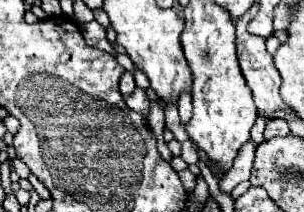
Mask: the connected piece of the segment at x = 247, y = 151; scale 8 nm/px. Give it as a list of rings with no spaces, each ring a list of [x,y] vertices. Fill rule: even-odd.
[[[249,139],[241,149],[241,153],[237,155],[239,159],[233,163],[233,167],[227,171],[227,175],[223,177],[223,181],[219,183],[221,191],[225,193],[231,193],[235,185],[239,185],[241,181],[247,181],[249,179],[249,173],[251,173],[251,157],[255,155],[255,147],[257,143],[253,139]]]

